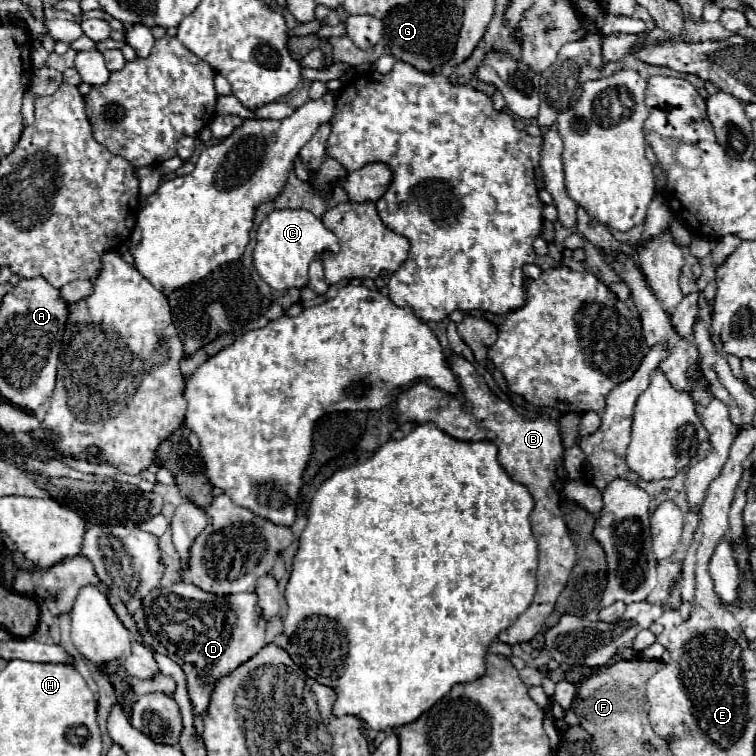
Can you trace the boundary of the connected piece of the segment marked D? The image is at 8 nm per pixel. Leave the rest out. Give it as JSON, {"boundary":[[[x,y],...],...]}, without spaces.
{"boundary":[[[190,583],[158,587],[142,599],[142,605],[134,613],[134,623],[148,647],[152,647],[156,653],[166,653],[174,663],[178,663],[184,669],[186,679],[188,679],[188,693],[190,693],[196,715],[202,715],[206,711],[210,693],[214,689],[214,681],[234,671],[238,665],[248,661],[252,655],[256,655],[266,645],[264,641],[266,619],[264,615],[260,615],[256,593],[212,595],[212,593],[200,591],[196,585],[190,585]]]}

